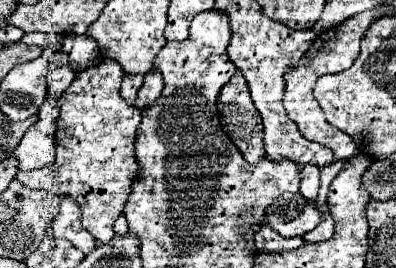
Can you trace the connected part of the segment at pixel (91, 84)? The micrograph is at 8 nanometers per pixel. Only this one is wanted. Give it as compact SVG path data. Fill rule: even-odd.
M103 59L99 65L85 69L75 77L69 89L63 93L59 103L59 119L55 123L55 143L57 143L57 159L53 165L45 165L35 171L19 171L17 179L31 189L47 189L53 195L69 195L81 207L81 223L83 227L99 241L109 243L113 233L113 223L121 215L123 205L131 193L131 183L137 175L137 161L133 151L137 127L141 122L139 109L131 107L120 95L121 81L125 77L123 67L117 61Z

